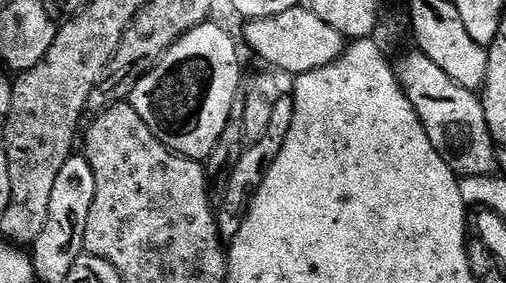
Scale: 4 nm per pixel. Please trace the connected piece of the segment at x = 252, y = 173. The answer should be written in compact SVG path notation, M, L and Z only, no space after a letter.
M286 96L277 100L277 105L273 107L273 113L269 120L269 128L265 128L265 136L261 136L261 140L250 148L244 149L243 155L229 177L228 187L225 188L223 198L217 202L215 223L219 229L220 238L230 240L237 236L237 232L241 232L241 224L245 224L247 208L257 196L263 183L263 177L269 172L273 160L277 160L277 156L285 144L285 136L289 136L289 128L293 124L294 115L294 97Z

